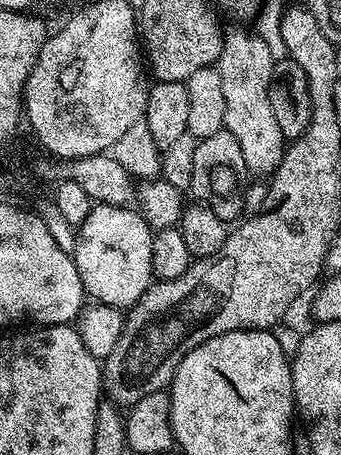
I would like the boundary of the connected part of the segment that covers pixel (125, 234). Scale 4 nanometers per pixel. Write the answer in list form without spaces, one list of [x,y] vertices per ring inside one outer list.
[[[96,202],[91,211],[78,224],[79,236],[75,239],[73,258],[77,265],[77,273],[83,282],[84,292],[92,300],[108,303],[110,307],[130,309],[153,282],[151,273],[151,237],[152,224],[143,218],[138,210],[130,206],[119,207],[116,204]]]

